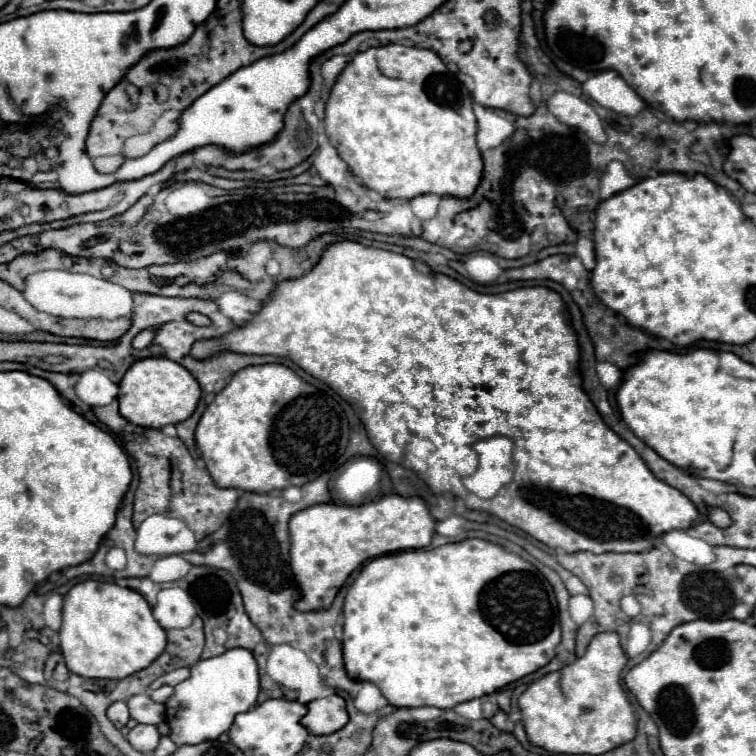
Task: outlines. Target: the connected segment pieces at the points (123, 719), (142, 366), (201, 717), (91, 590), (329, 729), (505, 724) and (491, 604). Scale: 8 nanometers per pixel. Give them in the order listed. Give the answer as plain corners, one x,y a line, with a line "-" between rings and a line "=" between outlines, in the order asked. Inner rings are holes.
124,701
112,703
112,705
110,705
110,709
108,709
108,719
112,721
112,725
114,725
116,729
122,729
122,727
128,723
128,719
130,719
126,703
124,703
=
148,357
132,363
120,381
120,413
128,421
148,429
162,429
164,425
176,425
186,421
198,407
200,385
188,369
168,357
=
228,649
222,655
200,659
190,667
190,677
174,687
172,697
164,703
166,721
172,729
170,739
176,745
196,745
214,741
226,733
238,713
254,707
260,693
258,663
248,649
=
94,579
74,585
64,595
62,627
58,635
66,667
72,673
90,679
124,679
132,673
138,673
140,669
146,669
166,649
166,631
154,619
152,607
144,597
140,597
140,593
128,587
120,587
116,583
94,581
=
340,695
314,699
308,703
308,713
302,717
302,725
314,735
330,735
340,731
348,723
346,701
=
498,711
490,721
494,727
498,727
502,731
514,731
514,723
508,719
508,715
504,711
=
464,539
456,543
446,543
436,549
418,549
418,551
400,551
372,559
368,565
362,567
354,583
350,585
346,599
344,599
344,665
352,679
358,681
372,681
394,707
440,707
452,709
458,703
478,699
482,695
490,695
512,681
522,679
528,673
538,671
546,663
550,663
556,655
556,647
560,643
560,621
558,621
558,605
552,591
552,585
540,571
518,557
484,539

